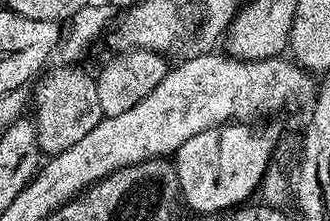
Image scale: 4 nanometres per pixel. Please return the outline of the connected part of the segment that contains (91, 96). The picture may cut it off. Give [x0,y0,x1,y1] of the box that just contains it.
[34,64,105,155]

